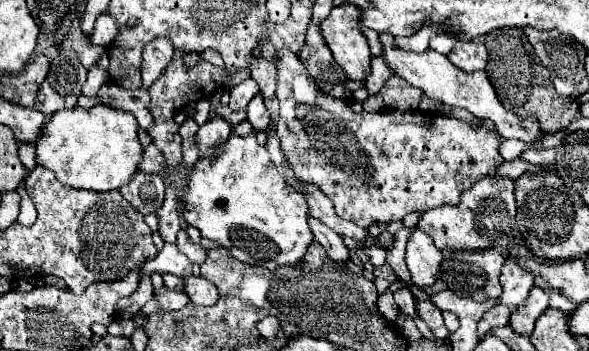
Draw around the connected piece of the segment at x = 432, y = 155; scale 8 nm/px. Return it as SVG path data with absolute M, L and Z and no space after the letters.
M277 49L277 135L281 137L281 149L289 167L301 181L315 183L335 207L341 219L353 221L359 227L371 227L373 223L401 221L407 213L429 211L439 205L457 205L465 189L479 179L487 177L491 169L503 163L499 155L499 135L489 121L471 125L455 117L443 117L421 111L377 111L377 113L355 113L347 101L331 101L325 93L319 93L307 77L297 55L289 49Z

